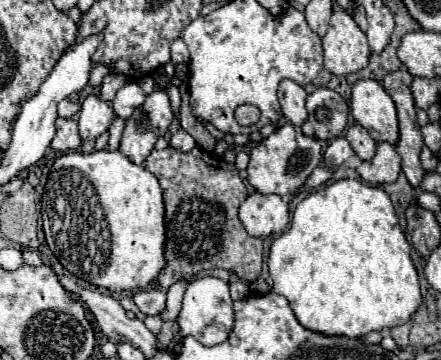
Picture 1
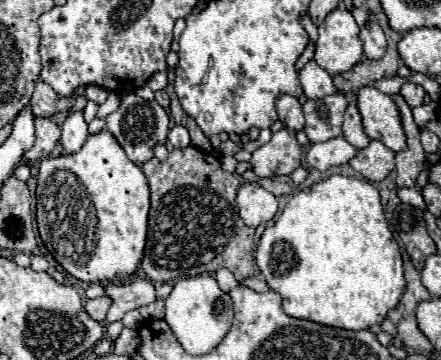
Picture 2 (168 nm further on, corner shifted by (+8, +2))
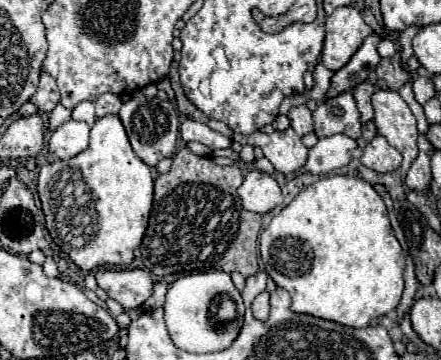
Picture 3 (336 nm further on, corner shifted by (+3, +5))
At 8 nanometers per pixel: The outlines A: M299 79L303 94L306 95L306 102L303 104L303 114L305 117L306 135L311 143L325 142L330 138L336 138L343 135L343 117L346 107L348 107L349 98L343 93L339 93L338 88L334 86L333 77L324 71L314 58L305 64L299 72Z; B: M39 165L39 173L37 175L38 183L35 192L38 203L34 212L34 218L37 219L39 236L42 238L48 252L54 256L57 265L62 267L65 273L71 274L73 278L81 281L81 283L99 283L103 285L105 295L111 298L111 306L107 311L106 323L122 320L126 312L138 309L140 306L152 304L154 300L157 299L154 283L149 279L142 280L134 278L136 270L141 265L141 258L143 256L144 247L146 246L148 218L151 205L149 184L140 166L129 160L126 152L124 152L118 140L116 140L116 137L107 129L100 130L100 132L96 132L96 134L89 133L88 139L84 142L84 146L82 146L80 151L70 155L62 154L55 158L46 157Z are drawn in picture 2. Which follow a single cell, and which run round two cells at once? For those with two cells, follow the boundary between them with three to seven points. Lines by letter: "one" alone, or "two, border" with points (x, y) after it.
A: two, border (338, 93), (330, 93), (317, 99), (308, 99)
B: two, border (133, 278), (125, 282), (106, 282), (103, 285)

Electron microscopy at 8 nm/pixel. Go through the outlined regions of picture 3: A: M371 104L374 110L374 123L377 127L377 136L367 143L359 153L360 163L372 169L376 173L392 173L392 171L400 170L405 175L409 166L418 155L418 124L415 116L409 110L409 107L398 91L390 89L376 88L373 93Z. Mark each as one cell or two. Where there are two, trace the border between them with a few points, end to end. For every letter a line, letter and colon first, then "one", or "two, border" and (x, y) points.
A: two, border (378, 135), (380, 134), (400, 154), (401, 162), (399, 168)

